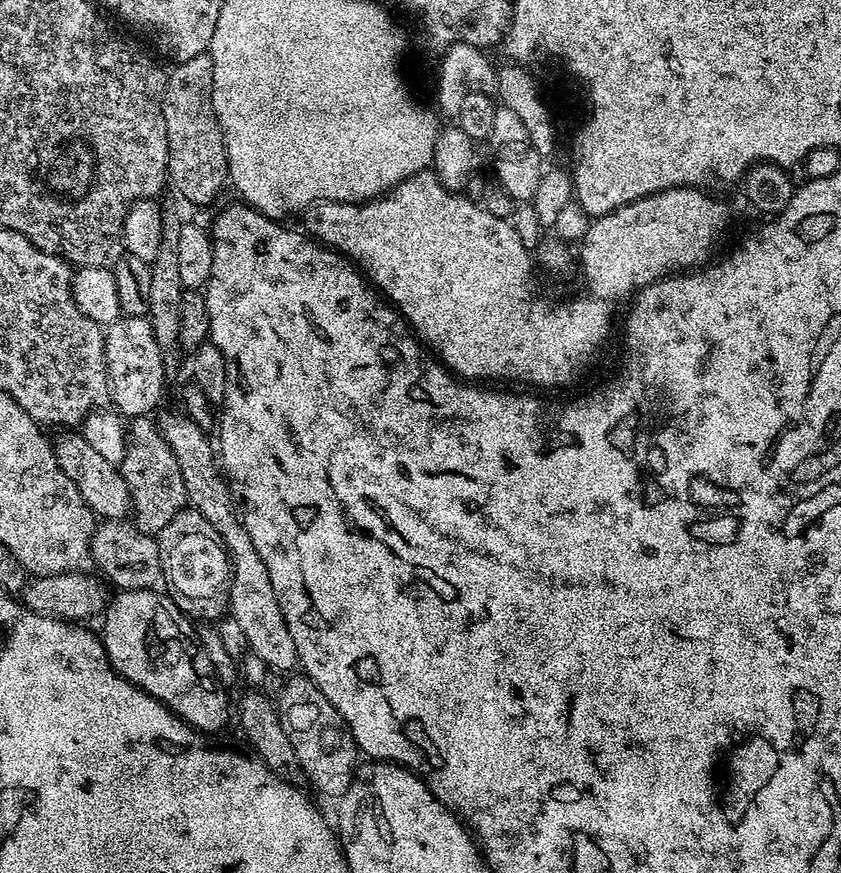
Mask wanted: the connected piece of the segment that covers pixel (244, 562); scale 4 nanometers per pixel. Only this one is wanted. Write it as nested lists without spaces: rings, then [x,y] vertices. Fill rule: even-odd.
[[[168,412],[164,417],[159,417],[160,432],[166,438],[170,450],[174,450],[174,458],[178,458],[182,482],[186,482],[188,504],[196,508],[206,518],[206,522],[214,526],[214,530],[218,530],[228,551],[228,558],[231,561],[228,585],[230,615],[234,622],[238,622],[238,626],[242,626],[242,634],[246,634],[249,653],[262,658],[266,668],[273,673],[291,673],[298,664],[296,647],[284,621],[282,606],[278,606],[278,594],[274,594],[270,570],[266,570],[262,554],[254,550],[254,542],[243,526],[241,513],[234,503],[233,489],[221,465],[214,459],[214,444],[213,441],[212,444],[208,441],[209,433],[199,428],[188,416],[176,412]]]

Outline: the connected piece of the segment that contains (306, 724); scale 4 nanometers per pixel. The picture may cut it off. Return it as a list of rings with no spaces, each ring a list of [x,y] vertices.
[[[292,674],[286,681],[278,711],[290,742],[294,742],[300,768],[307,783],[312,783],[322,795],[339,798],[352,785],[352,777],[358,768],[358,749],[348,723],[338,710],[334,710],[334,702],[318,690],[313,680],[303,674]]]

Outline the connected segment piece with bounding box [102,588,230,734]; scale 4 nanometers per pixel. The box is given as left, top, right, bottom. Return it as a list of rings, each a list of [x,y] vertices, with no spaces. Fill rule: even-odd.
[[[143,588],[142,590],[130,590],[129,592],[120,590],[115,593],[108,601],[108,607],[102,613],[102,621],[104,620],[104,632],[102,631],[102,639],[104,641],[104,649],[108,655],[108,660],[112,663],[112,668],[116,675],[126,678],[134,686],[141,688],[146,694],[150,694],[158,702],[162,702],[169,708],[174,715],[182,718],[192,728],[198,729],[205,734],[213,734],[228,720],[228,698],[229,693],[225,691],[223,685],[220,684],[218,678],[215,676],[215,668],[210,664],[210,659],[206,658],[206,653],[202,650],[197,636],[197,629],[194,627],[193,621],[187,620],[184,617],[184,612],[171,600],[168,596],[163,596],[160,590],[153,590],[151,588]]]

